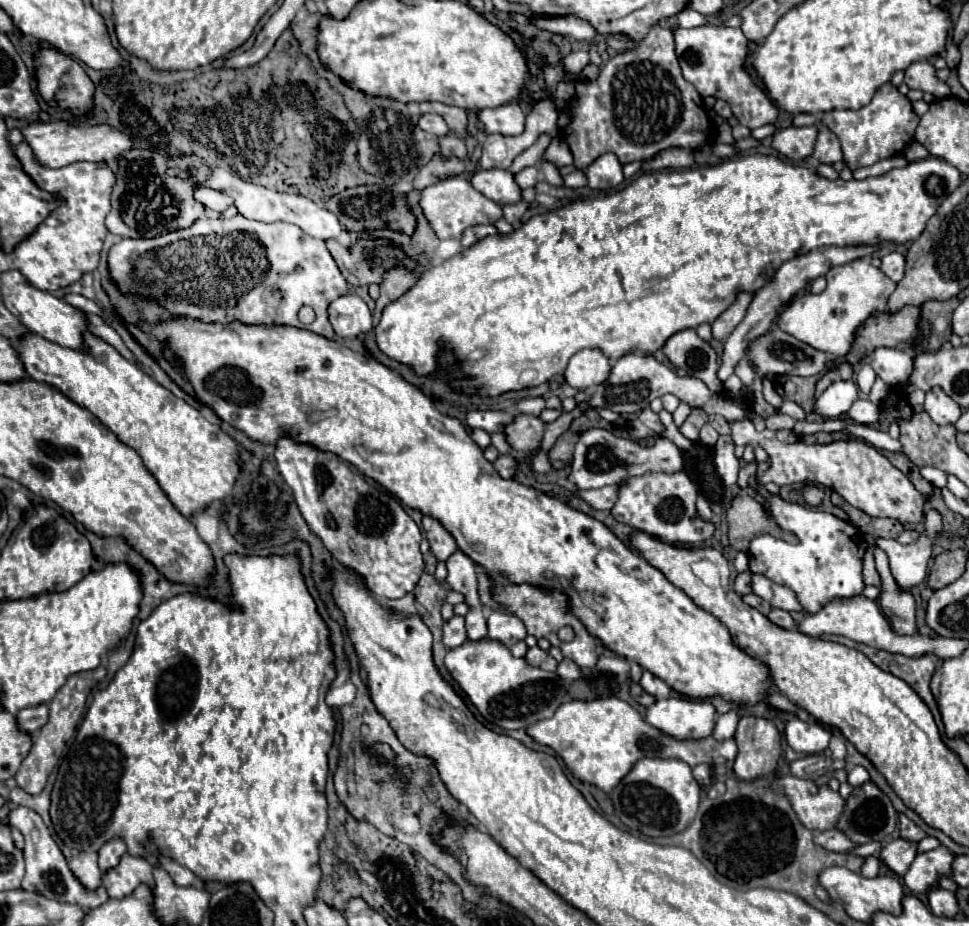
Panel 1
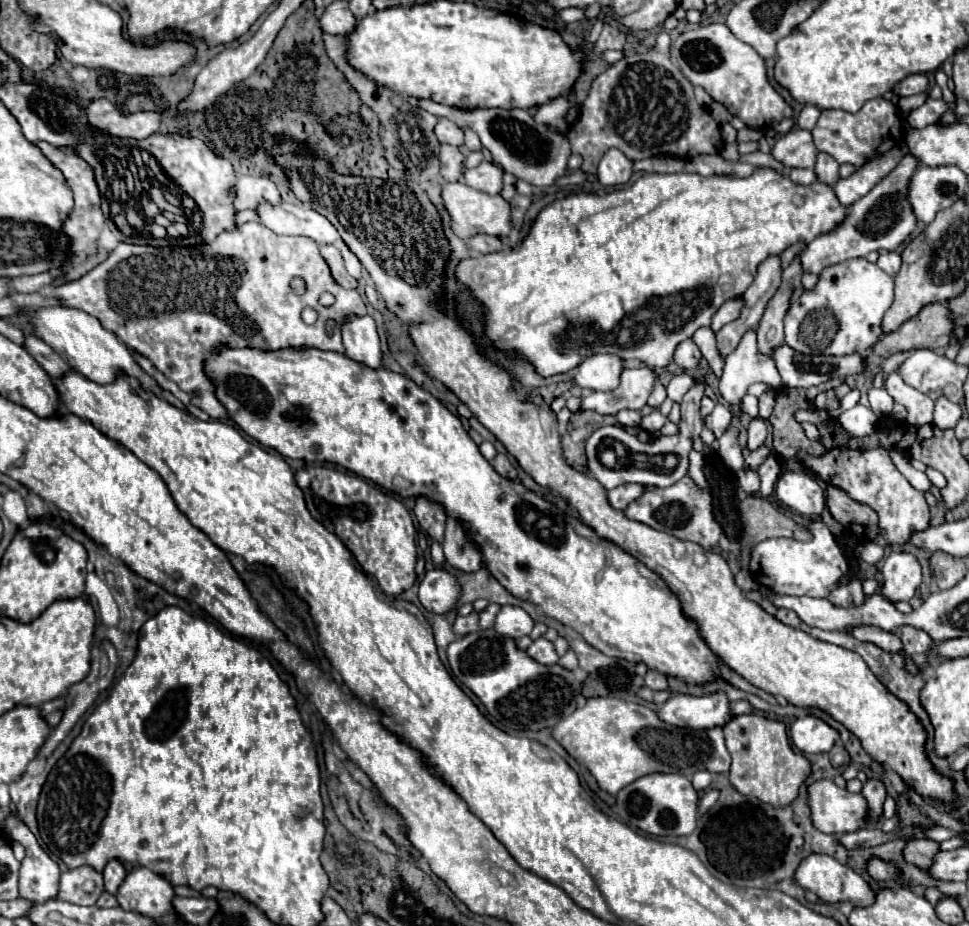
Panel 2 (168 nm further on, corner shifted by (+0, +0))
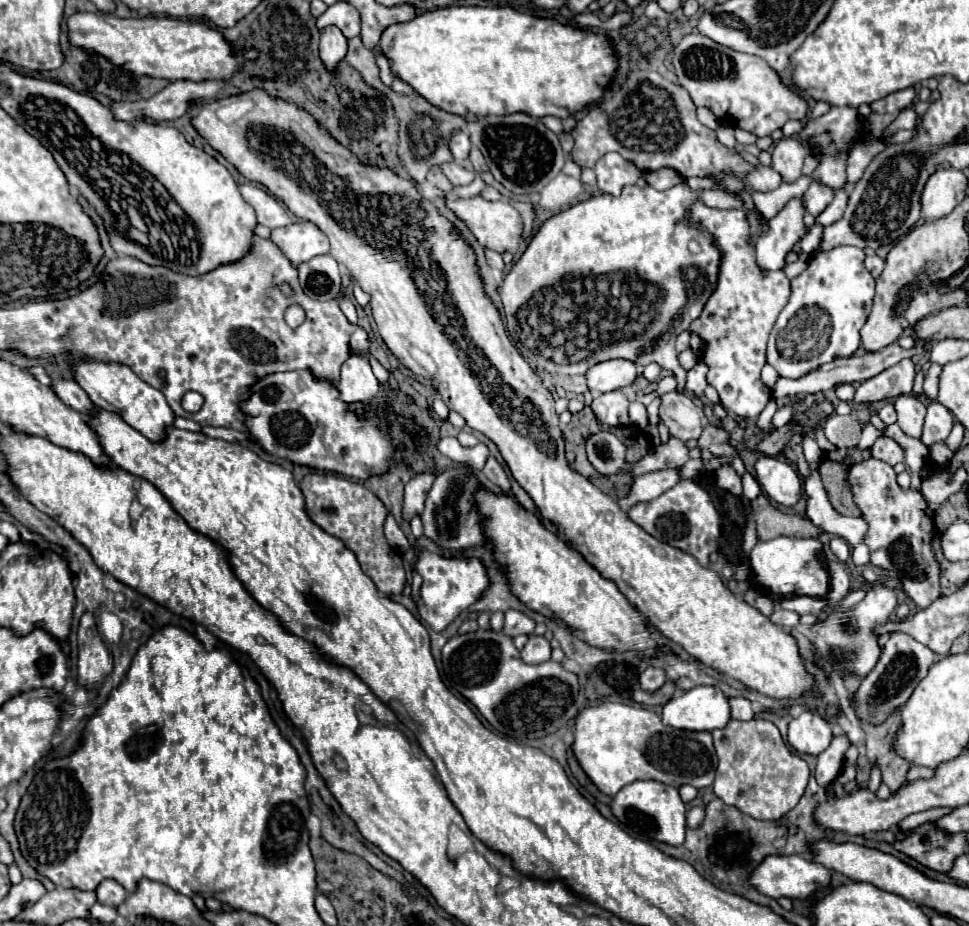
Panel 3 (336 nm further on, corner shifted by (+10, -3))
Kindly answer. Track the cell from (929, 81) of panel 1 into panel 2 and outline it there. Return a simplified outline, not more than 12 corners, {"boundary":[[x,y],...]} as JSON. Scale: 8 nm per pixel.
{"boundary":[[910,74],[894,86],[894,94],[912,96],[928,90],[924,74]]}

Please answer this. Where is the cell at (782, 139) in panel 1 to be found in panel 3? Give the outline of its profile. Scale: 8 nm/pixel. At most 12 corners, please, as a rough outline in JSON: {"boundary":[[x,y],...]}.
{"boundary":[[794,139],[772,149],[772,167],[784,183],[802,175],[806,149]]}

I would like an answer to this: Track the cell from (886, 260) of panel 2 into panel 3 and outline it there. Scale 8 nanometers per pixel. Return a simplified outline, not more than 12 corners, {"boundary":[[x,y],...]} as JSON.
{"boundary":[[878,255],[866,257],[866,269],[878,277],[886,265]]}

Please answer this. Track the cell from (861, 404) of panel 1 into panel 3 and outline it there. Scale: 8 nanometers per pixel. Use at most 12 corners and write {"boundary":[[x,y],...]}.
{"boundary":[[832,413],[824,427],[840,449],[856,447],[862,427],[850,415]]}

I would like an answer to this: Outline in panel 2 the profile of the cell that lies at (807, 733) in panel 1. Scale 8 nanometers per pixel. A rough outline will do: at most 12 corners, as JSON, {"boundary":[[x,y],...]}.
{"boundary":[[816,716],[792,722],[800,752],[830,752],[838,732]]}

